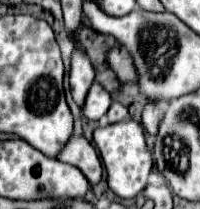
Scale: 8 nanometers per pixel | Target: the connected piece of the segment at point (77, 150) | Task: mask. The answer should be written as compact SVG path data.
M71 137L65 145L65 151L61 151L61 157L57 159L79 167L91 185L97 185L103 179L103 165L99 161L99 155L85 137Z

